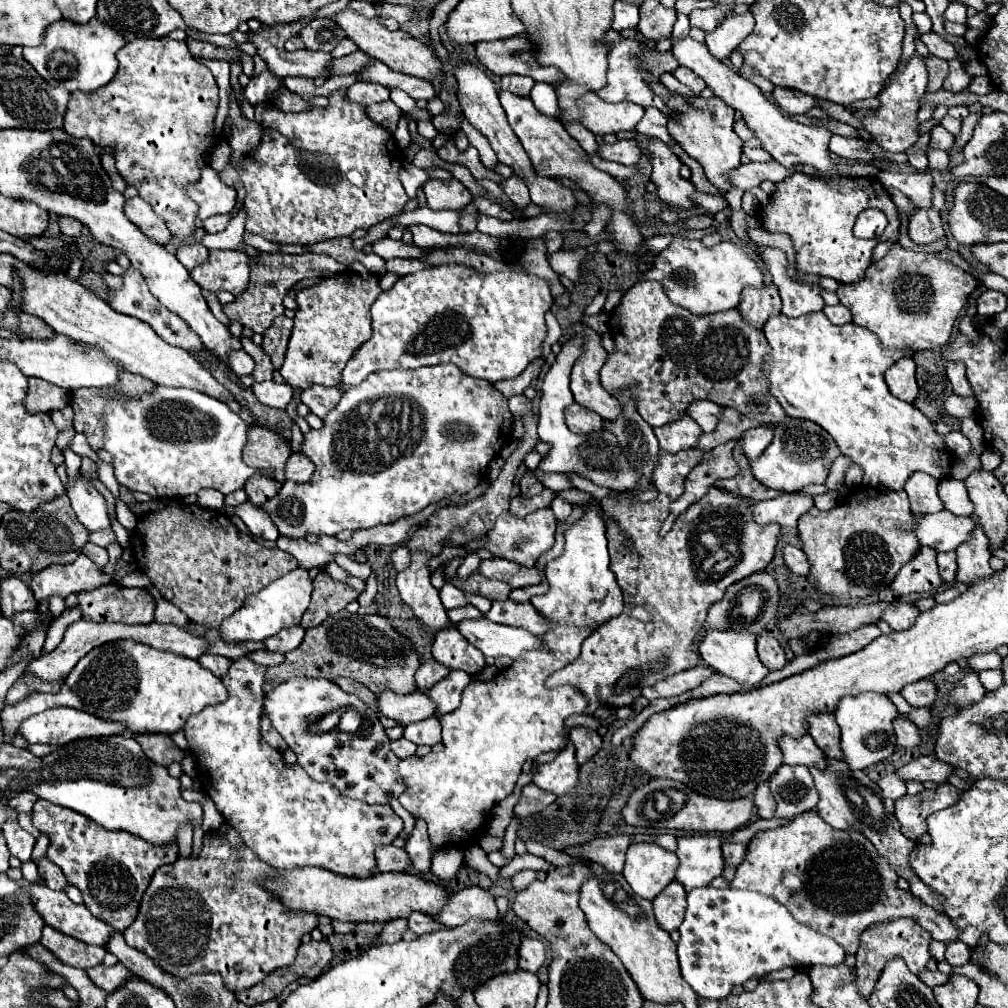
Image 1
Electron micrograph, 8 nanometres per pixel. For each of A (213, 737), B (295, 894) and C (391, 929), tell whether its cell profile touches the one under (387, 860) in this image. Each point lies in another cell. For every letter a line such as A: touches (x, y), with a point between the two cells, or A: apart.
A: touches (375, 852)
B: touches (390, 871)
C: apart

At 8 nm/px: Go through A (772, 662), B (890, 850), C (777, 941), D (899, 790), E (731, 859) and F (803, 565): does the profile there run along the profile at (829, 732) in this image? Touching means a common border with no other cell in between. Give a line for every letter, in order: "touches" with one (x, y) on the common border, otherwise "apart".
A: apart
B: touches (835, 759)
C: apart
D: apart
E: apart
F: apart

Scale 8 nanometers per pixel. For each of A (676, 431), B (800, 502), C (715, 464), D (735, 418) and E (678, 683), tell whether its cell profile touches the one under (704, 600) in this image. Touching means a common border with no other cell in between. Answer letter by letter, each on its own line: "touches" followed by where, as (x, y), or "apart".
A: touches (676, 451)
B: touches (762, 523)
C: touches (678, 497)
D: touches (700, 449)
E: touches (665, 678)

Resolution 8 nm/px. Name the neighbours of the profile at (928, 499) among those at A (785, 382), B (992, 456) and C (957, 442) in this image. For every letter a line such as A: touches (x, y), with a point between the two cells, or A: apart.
A: touches (923, 473)
B: apart
C: apart

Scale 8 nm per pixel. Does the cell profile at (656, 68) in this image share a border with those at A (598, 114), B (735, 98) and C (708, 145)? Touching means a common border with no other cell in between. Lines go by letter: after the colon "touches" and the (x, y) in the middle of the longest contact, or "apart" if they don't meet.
A: touches (619, 101)
B: touches (675, 57)
C: touches (659, 96)

